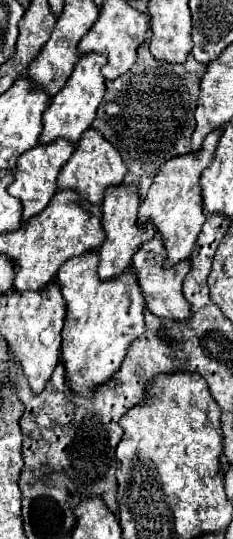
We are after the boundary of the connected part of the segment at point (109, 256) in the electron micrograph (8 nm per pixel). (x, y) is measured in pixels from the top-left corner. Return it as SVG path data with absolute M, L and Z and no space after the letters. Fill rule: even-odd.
M112 188L112 192L106 192L104 202L102 202L102 228L106 234L104 244L100 246L98 254L100 254L100 264L98 264L98 276L100 280L112 280L122 276L132 262L132 256L140 250L140 246L148 240L154 238L156 230L152 226L148 228L138 228L136 224L136 216L138 216L138 192L136 188Z

